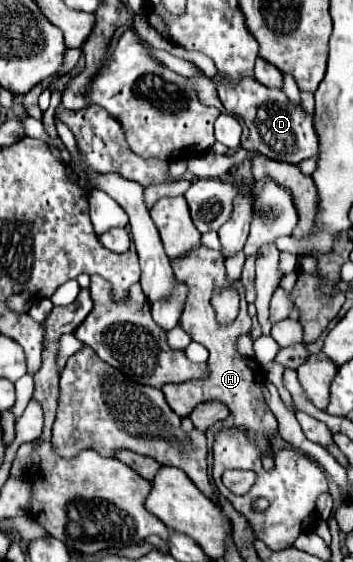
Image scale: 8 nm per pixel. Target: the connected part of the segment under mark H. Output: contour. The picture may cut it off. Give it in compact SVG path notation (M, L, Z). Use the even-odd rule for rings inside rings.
M200 243L188 255L172 259L172 269L174 269L176 279L188 287L188 297L186 297L184 313L180 317L180 325L182 325L182 329L186 329L186 333L190 333L192 341L202 343L208 349L208 353L210 353L210 357L208 357L210 375L204 381L188 381L188 383L182 383L182 385L164 385L162 391L166 395L166 401L172 407L172 411L178 413L180 417L186 417L196 405L200 405L204 401L210 401L210 399L228 405L230 417L224 421L224 427L246 429L250 433L250 437L254 437L254 441L258 441L258 445L262 445L262 467L272 469L274 459L270 457L268 445L270 445L272 435L278 429L278 423L276 423L276 417L272 415L272 411L268 409L268 405L264 403L264 397L260 393L260 385L256 383L256 373L248 365L248 359L238 355L238 351L234 347L238 335L248 333L250 327L252 327L252 321L250 321L247 310L248 303L245 299L244 286L240 281L236 283L236 289L240 293L238 317L232 323L222 325L222 323L216 321L214 307L210 303L214 289L230 285L228 279L226 279L226 267L224 267L222 255Z

